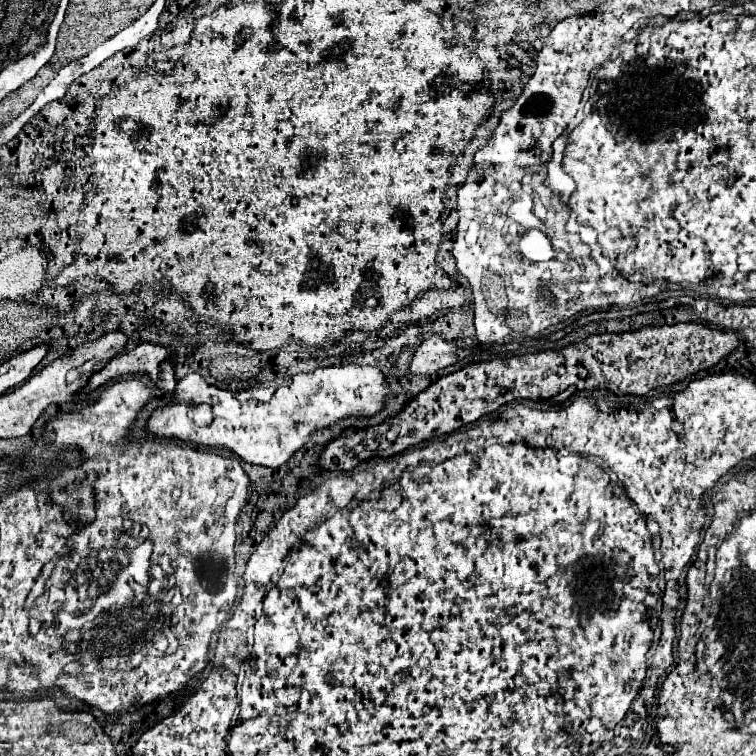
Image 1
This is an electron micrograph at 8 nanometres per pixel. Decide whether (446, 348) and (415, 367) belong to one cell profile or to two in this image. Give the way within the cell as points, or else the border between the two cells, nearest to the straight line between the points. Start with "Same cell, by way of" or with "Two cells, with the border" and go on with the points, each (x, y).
Same cell, by way of (423, 358)

